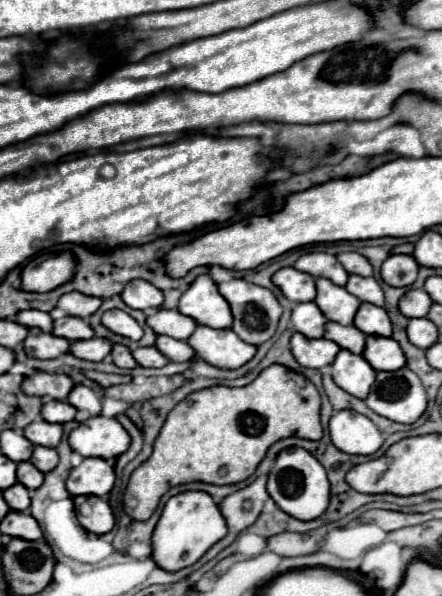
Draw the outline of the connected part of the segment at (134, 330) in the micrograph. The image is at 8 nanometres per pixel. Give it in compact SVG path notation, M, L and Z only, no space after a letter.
M111 309L111 311L105 311L103 315L103 325L107 329L111 329L113 333L119 333L123 337L129 337L133 341L139 341L143 337L143 329L141 325L125 311L121 309Z

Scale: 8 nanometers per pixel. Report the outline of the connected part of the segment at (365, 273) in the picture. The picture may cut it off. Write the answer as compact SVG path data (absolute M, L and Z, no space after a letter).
M339 253L337 259L341 261L341 265L349 273L355 273L355 275L361 275L361 277L369 277L373 273L373 267L371 267L369 259L359 255L359 253Z

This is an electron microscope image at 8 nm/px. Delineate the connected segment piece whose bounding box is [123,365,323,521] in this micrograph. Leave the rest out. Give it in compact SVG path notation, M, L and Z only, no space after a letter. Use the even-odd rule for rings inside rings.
M271 365L263 369L259 377L245 387L215 385L215 387L189 393L189 397L177 403L175 409L169 413L153 445L153 455L149 457L149 461L145 461L141 467L137 467L131 473L129 485L123 495L125 513L135 521L147 521L157 509L161 497L165 495L165 485L173 487L173 485L187 483L187 481L203 481L203 483L213 483L213 485L239 483L255 473L267 449L275 441L285 439L285 437L301 437L301 439L313 439L313 441L321 439L323 429L319 421L319 407L321 407L321 397L315 385L283 365ZM221 465L229 467L227 475L219 475Z

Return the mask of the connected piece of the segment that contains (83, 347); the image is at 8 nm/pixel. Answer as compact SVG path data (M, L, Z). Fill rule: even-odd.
M93 337L87 341L75 341L71 345L71 353L85 361L103 361L111 353L113 343L103 337Z

